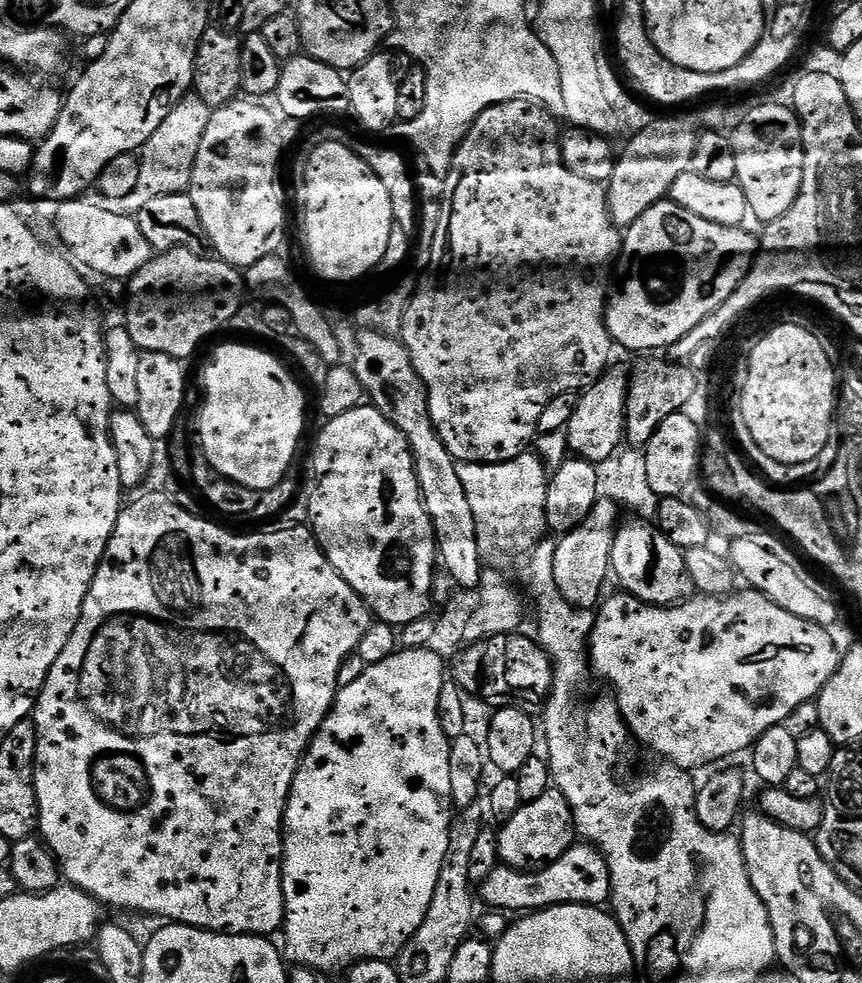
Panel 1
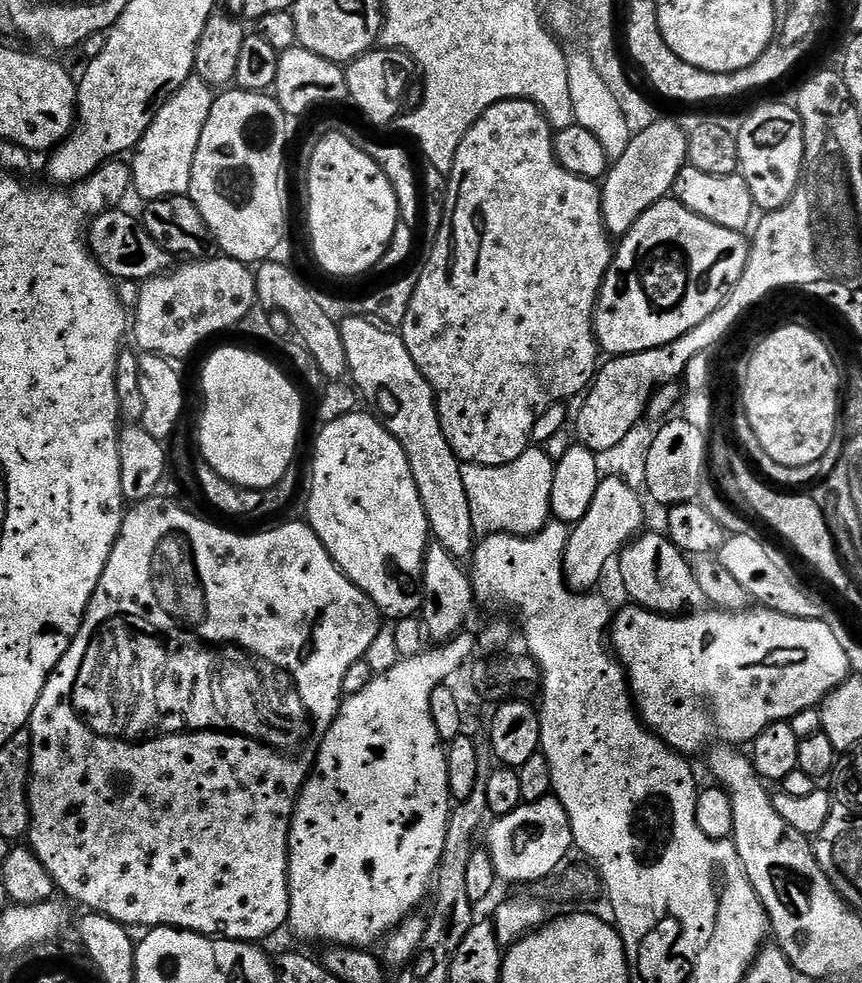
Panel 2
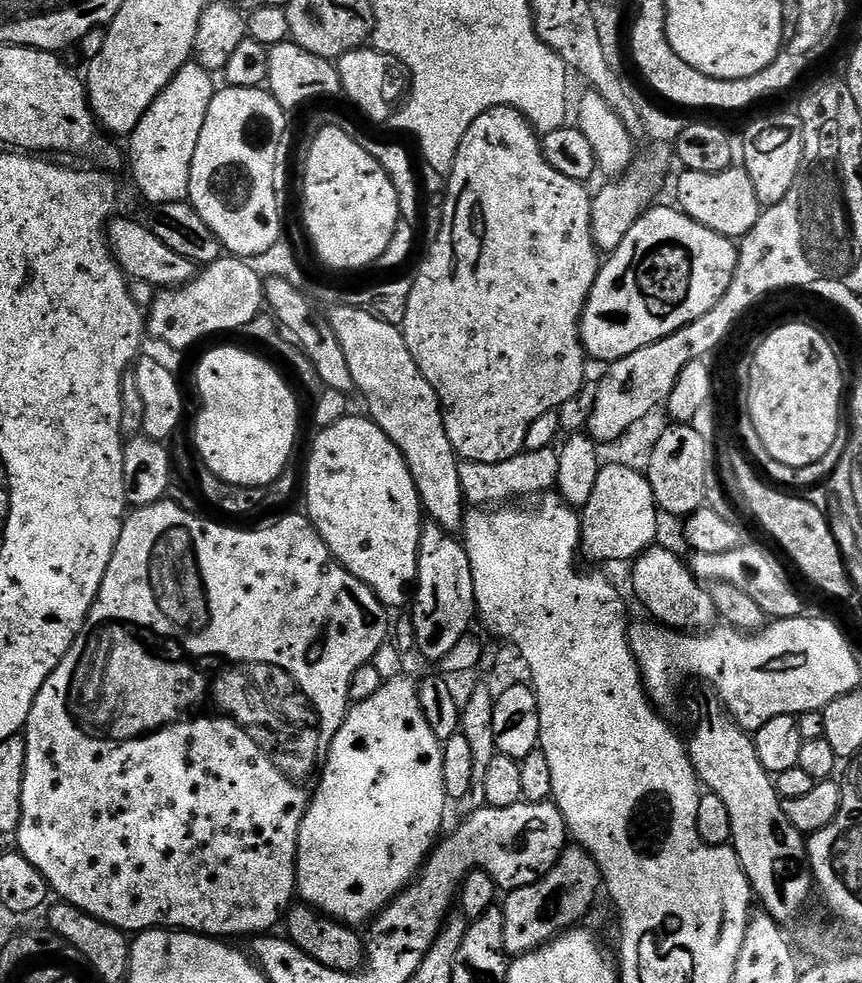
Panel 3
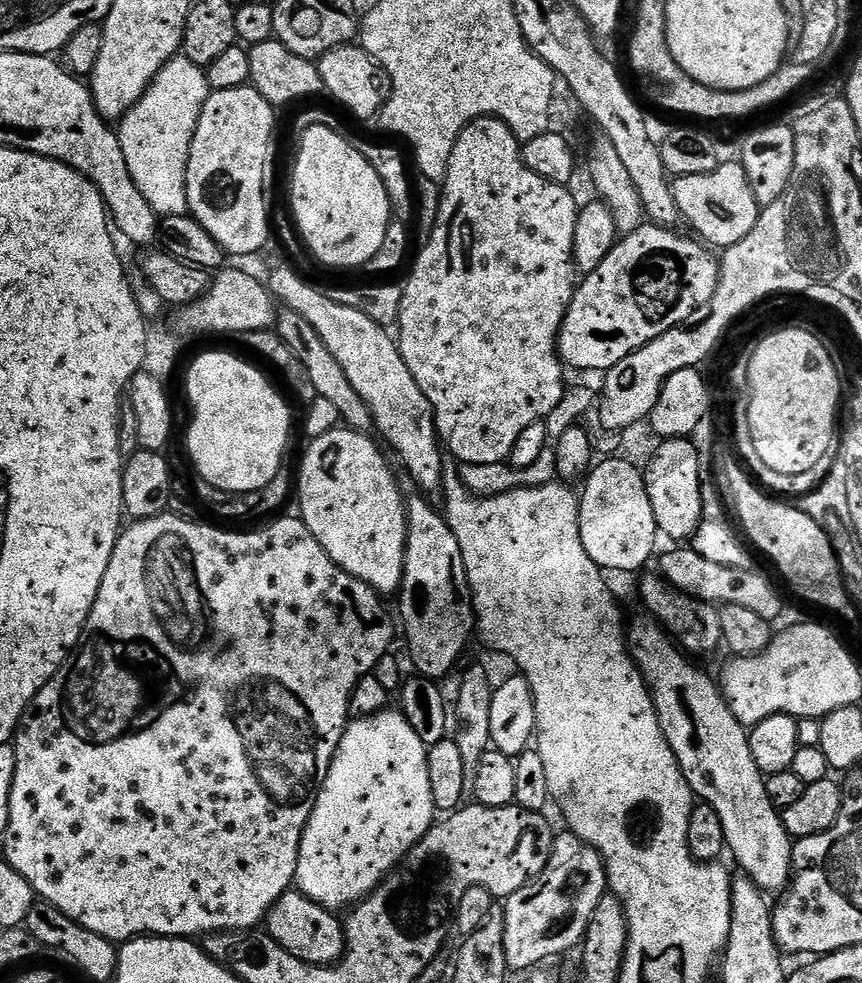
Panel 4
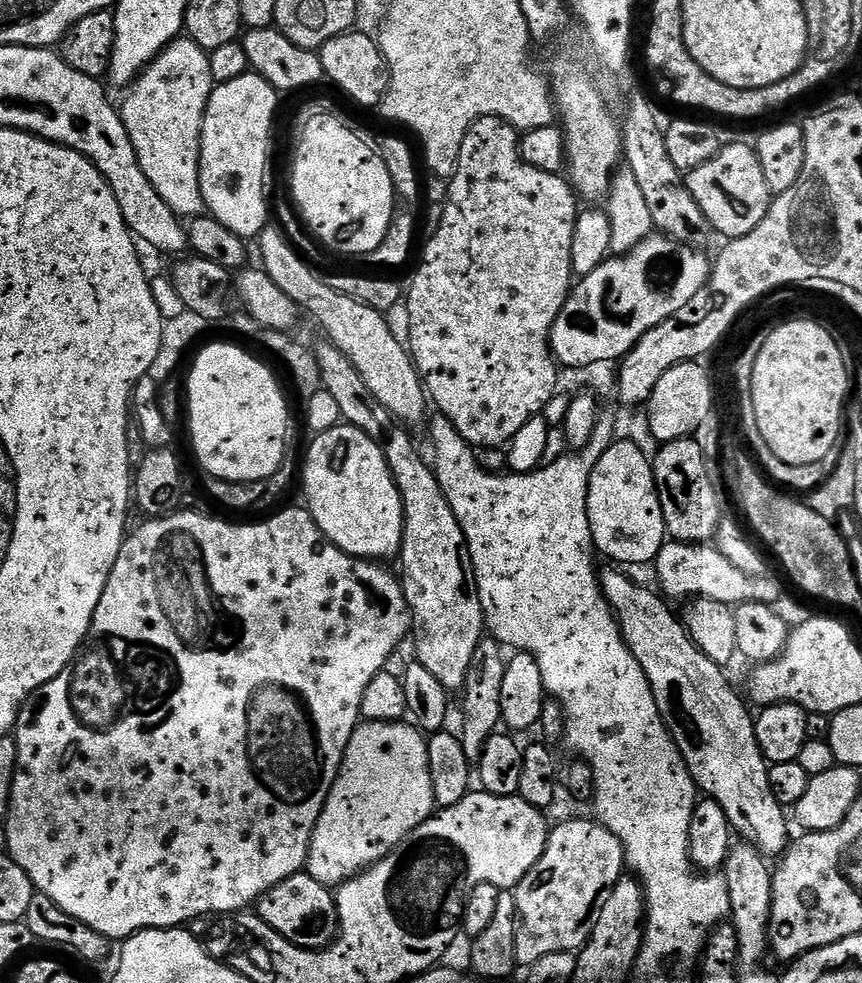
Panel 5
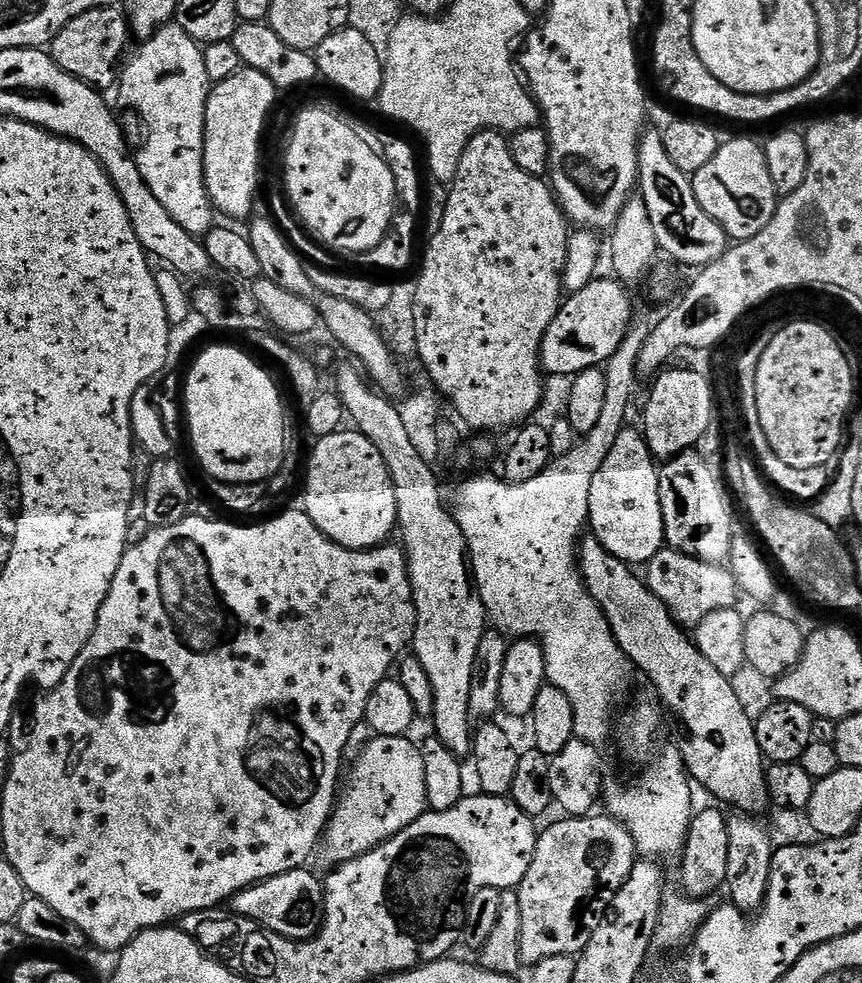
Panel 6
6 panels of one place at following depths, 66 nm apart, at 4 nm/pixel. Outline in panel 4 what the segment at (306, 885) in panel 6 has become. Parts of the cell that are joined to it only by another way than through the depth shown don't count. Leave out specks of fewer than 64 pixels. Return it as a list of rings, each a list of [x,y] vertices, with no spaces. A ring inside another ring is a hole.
[[[289,890],[266,917],[266,931],[273,936],[285,950],[294,956],[303,957],[309,962],[319,961],[320,956],[329,956],[332,962],[339,961],[346,952],[346,928],[340,925],[340,920],[333,909],[319,904],[311,895],[304,896],[297,890]]]

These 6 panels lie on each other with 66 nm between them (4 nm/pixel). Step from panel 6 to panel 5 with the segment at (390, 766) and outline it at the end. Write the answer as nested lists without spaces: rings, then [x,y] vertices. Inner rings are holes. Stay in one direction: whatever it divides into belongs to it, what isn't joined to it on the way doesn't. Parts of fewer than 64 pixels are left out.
[[[364,722],[352,735],[342,771],[328,796],[324,813],[316,823],[315,850],[309,851],[308,854],[306,871],[318,882],[339,886],[344,881],[351,880],[357,874],[371,868],[377,861],[384,859],[417,826],[433,815],[436,799],[432,789],[432,771],[428,765],[428,742],[415,727],[407,728],[406,725],[404,722]]]

